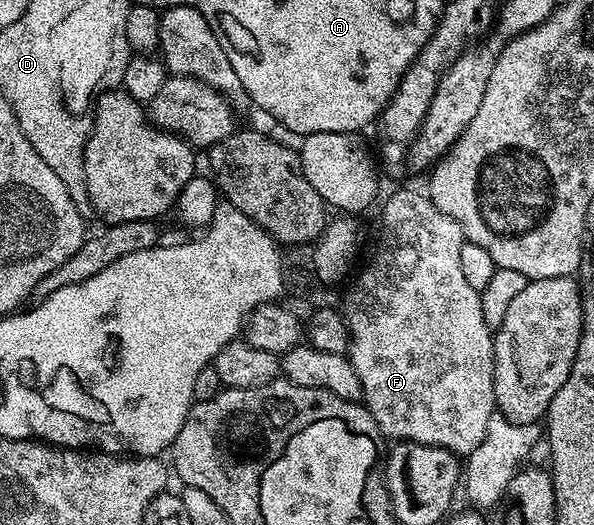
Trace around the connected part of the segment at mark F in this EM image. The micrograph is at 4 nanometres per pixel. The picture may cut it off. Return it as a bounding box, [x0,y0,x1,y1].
[340,188,496,458]

